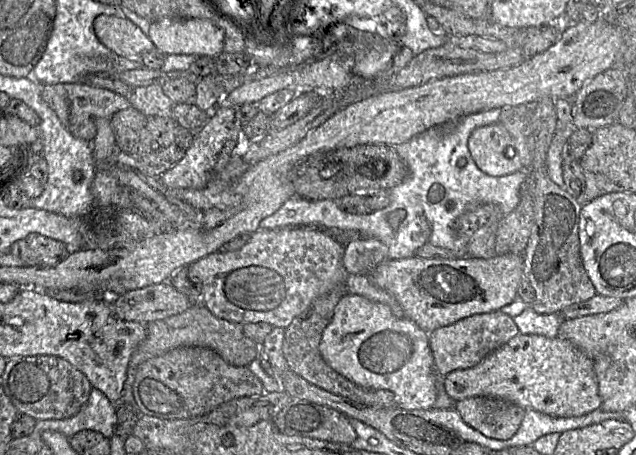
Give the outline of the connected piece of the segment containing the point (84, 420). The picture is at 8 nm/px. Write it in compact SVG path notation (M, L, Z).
M92 387L89 398L82 409L66 419L36 421L34 431L55 431L70 438L83 430L101 433L110 439L115 432L116 404L112 403L101 391Z

